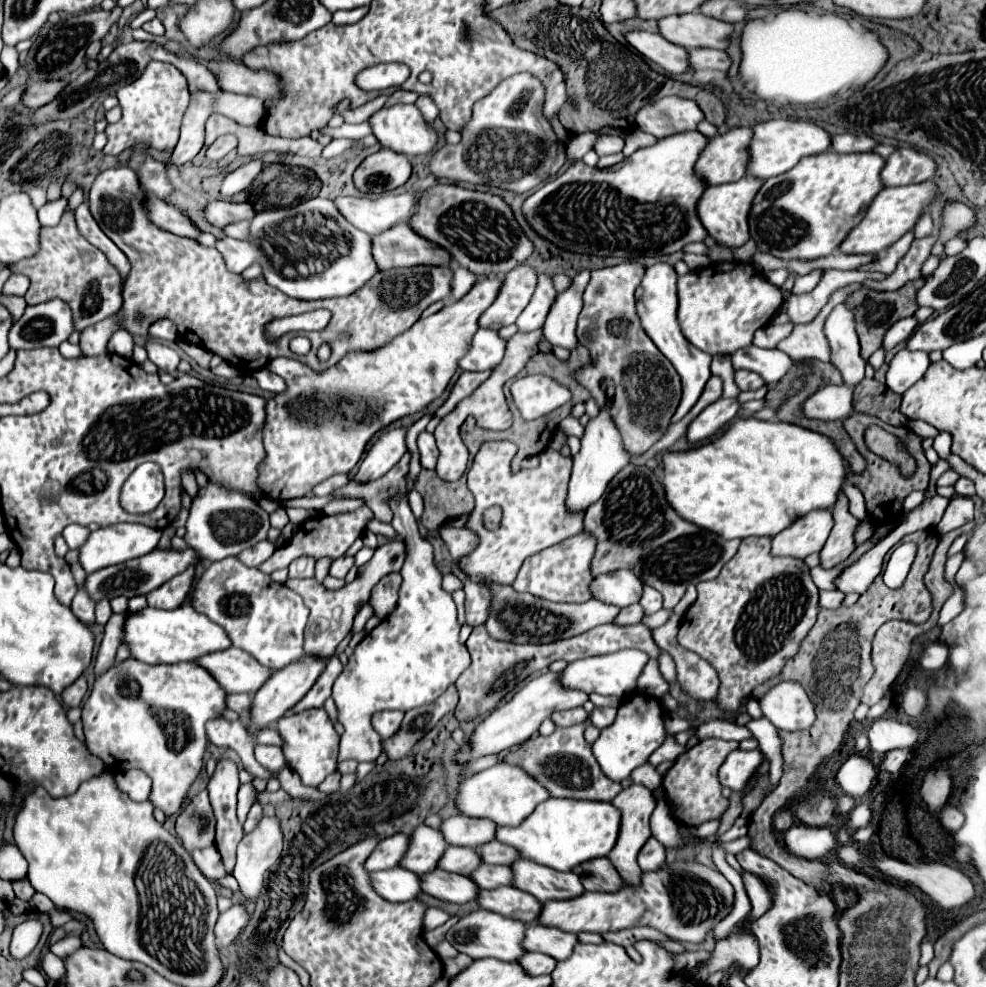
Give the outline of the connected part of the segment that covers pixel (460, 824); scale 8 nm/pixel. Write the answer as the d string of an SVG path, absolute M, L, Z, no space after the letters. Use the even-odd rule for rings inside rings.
M454 815L444 819L442 833L450 845L482 847L496 839L498 825L490 819L474 819L466 815Z

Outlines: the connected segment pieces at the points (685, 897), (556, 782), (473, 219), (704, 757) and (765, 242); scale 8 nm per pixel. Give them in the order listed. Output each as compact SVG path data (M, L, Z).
M674 861L662 865L658 871L646 871L640 885L624 885L616 893L584 891L582 897L566 901L546 901L542 907L542 925L558 927L562 931L608 933L628 927L654 927L676 941L702 943L706 935L720 923L734 905L734 887L716 869L698 861Z
M590 721L574 727L558 727L550 737L538 737L522 743L518 751L506 755L506 763L522 765L522 769L530 771L530 775L538 777L546 789L550 789L552 797L570 797L570 799L594 799L594 801L612 801L620 791L622 785L608 779L596 757L592 755L592 747L584 741L584 727Z
M434 185L418 201L418 211L410 219L416 233L438 241L454 253L454 259L476 275L506 275L522 265L534 251L534 243L520 229L510 205L492 193L462 189L458 185Z
M704 739L686 753L682 753L676 763L668 769L664 775L664 789L668 795L668 805L672 809L672 815L682 821L684 825L700 825L710 819L718 819L726 807L728 799L722 797L722 785L718 781L718 769L728 757L730 751L738 747L736 741L724 741L724 739Z
M836 151L818 153L814 157L804 157L794 169L770 177L760 187L752 209L750 209L750 237L756 241L758 249L770 253L778 259L818 259L842 245L848 233L862 221L862 215L870 207L872 199L884 189L880 173L886 159L878 153L850 153L842 155Z

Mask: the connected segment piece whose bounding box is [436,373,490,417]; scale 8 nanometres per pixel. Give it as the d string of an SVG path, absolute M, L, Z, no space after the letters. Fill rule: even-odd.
M462 373L458 383L454 385L454 389L450 391L450 397L444 401L444 405L436 411L436 417L444 417L446 413L450 413L464 397L468 397L490 373Z

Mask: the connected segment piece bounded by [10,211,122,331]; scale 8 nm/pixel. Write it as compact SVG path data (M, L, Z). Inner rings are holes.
M64 211L62 221L56 227L44 227L40 253L32 259L10 265L10 271L14 275L22 273L30 279L30 289L24 295L28 305L38 305L54 297L64 299L74 311L76 331L102 321L122 307L122 277L108 257L80 235L74 211Z

